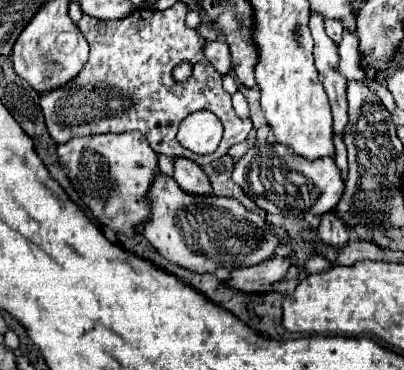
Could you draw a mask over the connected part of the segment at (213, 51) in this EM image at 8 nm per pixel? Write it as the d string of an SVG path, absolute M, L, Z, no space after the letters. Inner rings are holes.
M208 40L202 48L204 56L210 60L210 64L220 72L220 74L226 74L232 66L230 62L230 50L228 50L228 44L226 42L220 42L220 40Z

